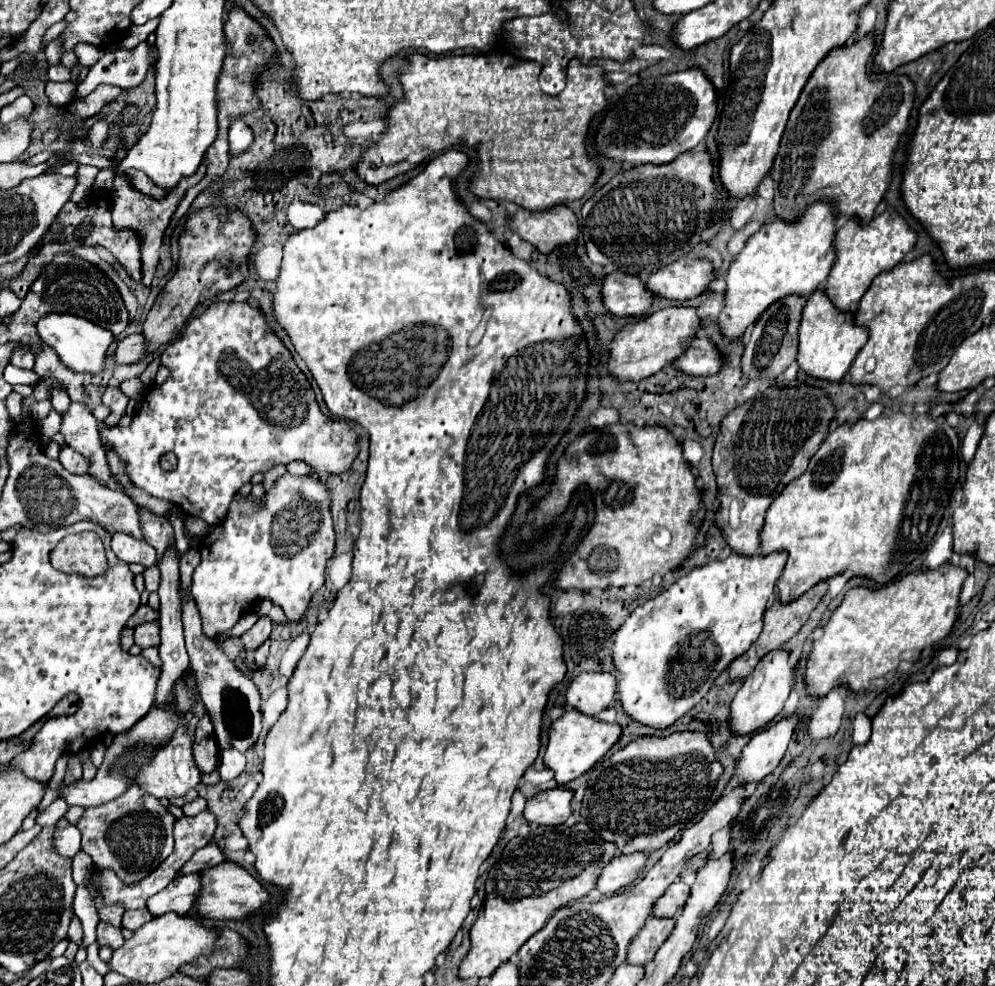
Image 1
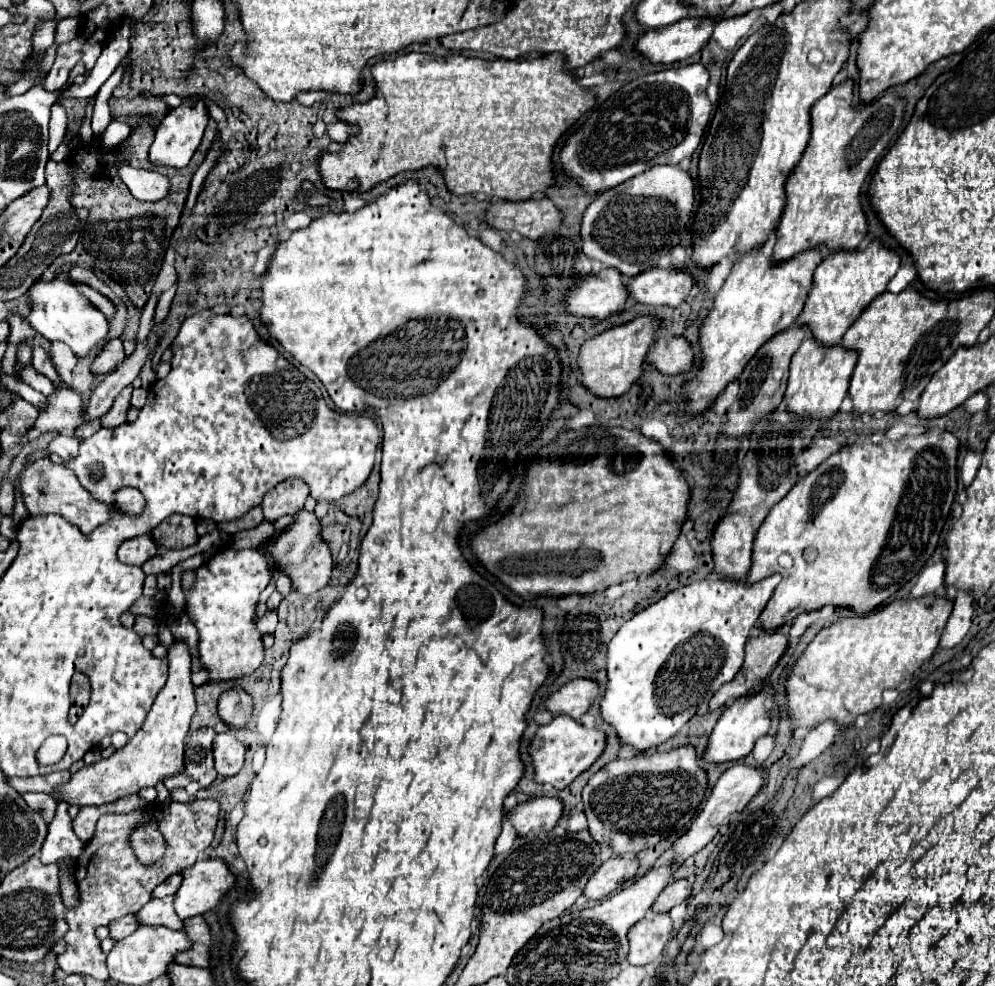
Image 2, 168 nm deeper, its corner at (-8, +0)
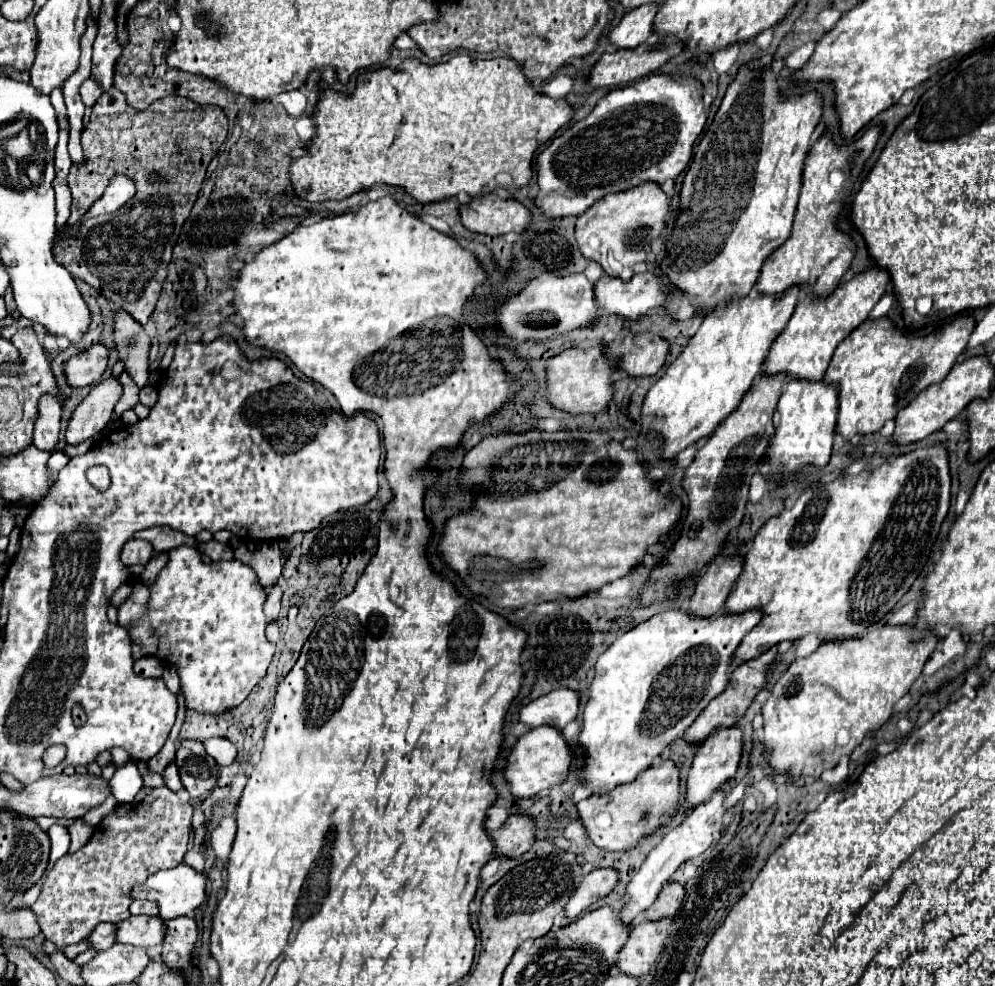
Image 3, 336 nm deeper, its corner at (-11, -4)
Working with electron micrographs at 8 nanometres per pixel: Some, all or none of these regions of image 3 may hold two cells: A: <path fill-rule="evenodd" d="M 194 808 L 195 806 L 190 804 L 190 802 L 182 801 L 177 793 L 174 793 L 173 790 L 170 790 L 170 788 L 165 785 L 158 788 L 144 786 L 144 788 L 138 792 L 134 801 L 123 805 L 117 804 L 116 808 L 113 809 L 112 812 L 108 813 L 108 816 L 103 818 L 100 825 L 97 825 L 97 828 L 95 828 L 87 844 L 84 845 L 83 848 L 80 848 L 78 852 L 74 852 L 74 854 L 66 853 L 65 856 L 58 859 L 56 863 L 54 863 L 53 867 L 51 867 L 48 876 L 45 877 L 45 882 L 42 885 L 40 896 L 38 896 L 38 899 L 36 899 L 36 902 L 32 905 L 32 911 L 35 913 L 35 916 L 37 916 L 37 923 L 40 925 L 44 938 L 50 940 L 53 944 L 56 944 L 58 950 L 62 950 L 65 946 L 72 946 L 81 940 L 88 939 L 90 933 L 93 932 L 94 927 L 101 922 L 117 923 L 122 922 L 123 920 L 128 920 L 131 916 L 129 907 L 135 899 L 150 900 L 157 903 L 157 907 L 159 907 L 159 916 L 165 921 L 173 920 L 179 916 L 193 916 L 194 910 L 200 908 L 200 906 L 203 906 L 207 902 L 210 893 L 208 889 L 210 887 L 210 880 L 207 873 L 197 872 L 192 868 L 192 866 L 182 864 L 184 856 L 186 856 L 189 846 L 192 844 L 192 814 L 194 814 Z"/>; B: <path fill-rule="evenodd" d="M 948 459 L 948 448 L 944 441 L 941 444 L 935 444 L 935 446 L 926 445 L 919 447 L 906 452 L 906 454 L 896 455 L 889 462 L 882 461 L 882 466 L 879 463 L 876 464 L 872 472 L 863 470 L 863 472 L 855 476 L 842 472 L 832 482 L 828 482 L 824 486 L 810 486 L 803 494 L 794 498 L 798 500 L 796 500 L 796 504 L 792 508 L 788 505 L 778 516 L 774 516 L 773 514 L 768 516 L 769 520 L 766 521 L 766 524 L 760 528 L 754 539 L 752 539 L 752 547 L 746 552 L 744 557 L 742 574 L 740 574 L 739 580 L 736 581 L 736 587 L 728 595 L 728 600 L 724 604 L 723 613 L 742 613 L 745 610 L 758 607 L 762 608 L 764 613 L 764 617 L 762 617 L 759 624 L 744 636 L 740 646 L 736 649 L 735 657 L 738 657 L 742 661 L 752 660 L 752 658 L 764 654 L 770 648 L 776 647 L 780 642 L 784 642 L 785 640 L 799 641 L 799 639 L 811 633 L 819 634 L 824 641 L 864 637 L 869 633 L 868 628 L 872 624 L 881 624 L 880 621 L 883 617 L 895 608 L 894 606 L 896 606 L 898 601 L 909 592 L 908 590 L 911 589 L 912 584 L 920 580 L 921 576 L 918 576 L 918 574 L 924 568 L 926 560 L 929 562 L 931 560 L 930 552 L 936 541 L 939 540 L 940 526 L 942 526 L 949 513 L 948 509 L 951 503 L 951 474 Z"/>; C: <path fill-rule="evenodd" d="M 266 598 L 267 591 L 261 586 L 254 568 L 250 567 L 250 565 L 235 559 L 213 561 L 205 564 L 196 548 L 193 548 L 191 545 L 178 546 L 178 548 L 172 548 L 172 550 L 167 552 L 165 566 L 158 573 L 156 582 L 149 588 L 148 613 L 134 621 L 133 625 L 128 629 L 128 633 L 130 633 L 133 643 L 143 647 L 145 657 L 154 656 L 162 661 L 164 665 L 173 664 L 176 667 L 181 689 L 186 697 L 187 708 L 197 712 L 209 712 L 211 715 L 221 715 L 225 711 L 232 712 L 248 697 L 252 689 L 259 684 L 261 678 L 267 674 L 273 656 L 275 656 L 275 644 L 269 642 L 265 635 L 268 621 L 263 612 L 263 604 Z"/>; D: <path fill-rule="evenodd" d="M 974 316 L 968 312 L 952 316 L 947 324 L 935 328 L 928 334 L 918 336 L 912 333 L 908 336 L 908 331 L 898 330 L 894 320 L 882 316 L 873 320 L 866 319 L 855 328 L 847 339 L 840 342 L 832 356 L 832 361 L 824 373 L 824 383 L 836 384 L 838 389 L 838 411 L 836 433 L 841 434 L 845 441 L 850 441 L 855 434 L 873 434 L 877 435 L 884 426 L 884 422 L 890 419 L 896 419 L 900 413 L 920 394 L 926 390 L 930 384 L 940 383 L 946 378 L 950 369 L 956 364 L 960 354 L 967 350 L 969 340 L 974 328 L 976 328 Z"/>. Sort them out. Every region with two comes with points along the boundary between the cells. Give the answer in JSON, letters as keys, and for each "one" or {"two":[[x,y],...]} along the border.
{"A":{"two":[[181,863],[152,873],[131,891],[135,898]]},"B":"one","C":"one","D":"one"}

